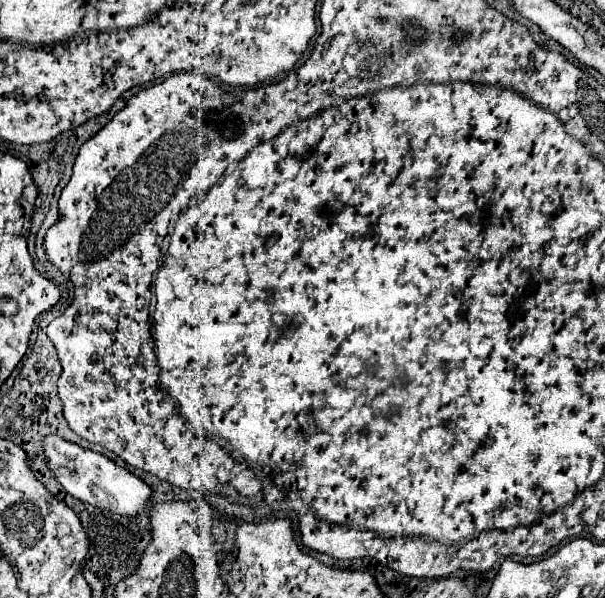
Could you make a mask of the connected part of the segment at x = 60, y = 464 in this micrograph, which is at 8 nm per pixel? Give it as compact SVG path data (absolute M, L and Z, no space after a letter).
M46 435L44 437L44 445L42 445L44 457L46 457L46 465L48 469L54 473L56 481L76 499L92 503L100 509L108 509L114 513L122 513L122 515L138 515L144 513L150 505L150 487L138 479L136 475L132 475L130 471L118 467L114 461L106 459L102 453L90 451L80 447L78 443L66 441L58 435Z

